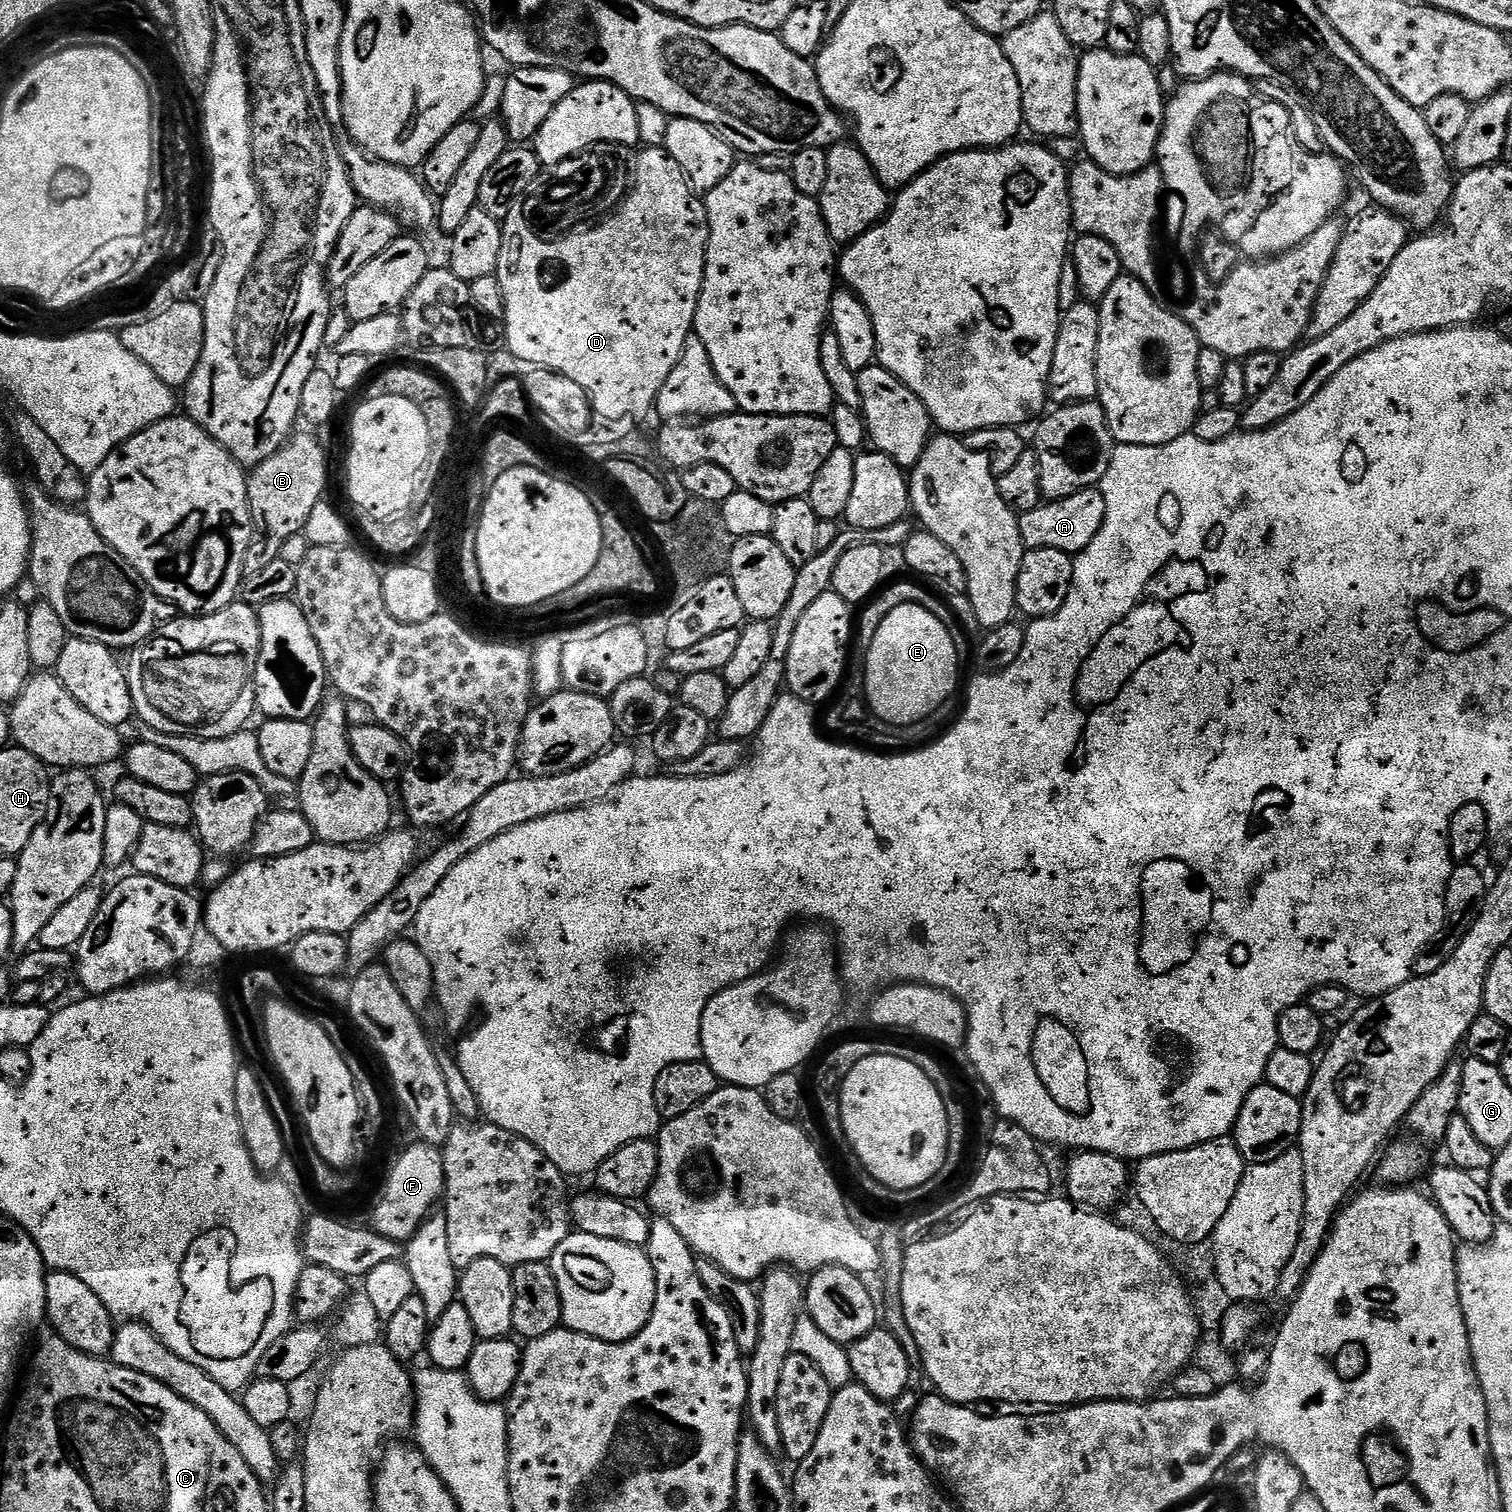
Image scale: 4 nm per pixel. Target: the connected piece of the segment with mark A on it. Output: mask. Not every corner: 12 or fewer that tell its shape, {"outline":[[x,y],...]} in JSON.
{"outline":[[1099,487],[1019,513],[1025,549],[1075,554],[1106,522]]}

